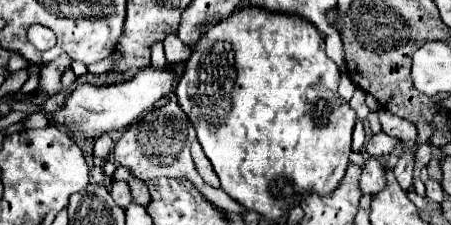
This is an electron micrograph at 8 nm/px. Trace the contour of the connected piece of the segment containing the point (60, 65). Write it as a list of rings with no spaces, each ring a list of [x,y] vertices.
[[[64,53],[56,61],[52,61],[50,65],[40,67],[40,95],[42,97],[52,97],[62,89],[60,77],[70,67],[70,63],[72,63],[72,59],[66,57],[66,53]]]

